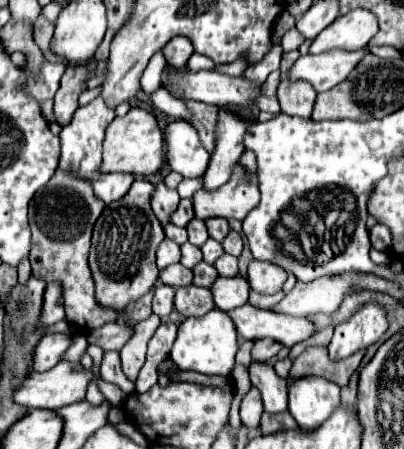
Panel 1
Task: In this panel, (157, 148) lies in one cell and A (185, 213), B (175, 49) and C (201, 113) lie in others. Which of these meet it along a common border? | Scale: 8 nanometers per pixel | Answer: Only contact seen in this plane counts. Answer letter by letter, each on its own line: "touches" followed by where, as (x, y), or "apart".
A: apart
B: apart
C: apart

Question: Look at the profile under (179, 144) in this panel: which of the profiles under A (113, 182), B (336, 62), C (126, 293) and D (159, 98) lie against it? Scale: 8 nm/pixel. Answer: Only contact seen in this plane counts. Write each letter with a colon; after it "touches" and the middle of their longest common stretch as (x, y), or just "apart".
A: apart
B: apart
C: apart
D: touches (184, 120)

